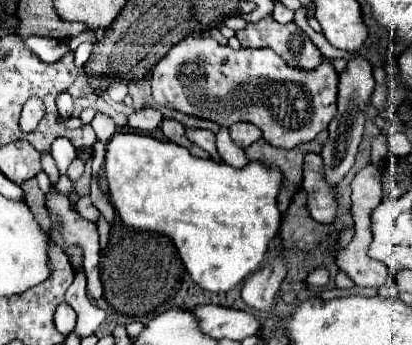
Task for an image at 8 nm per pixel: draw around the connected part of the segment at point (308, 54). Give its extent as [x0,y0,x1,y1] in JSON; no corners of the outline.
[236,16,322,70]

